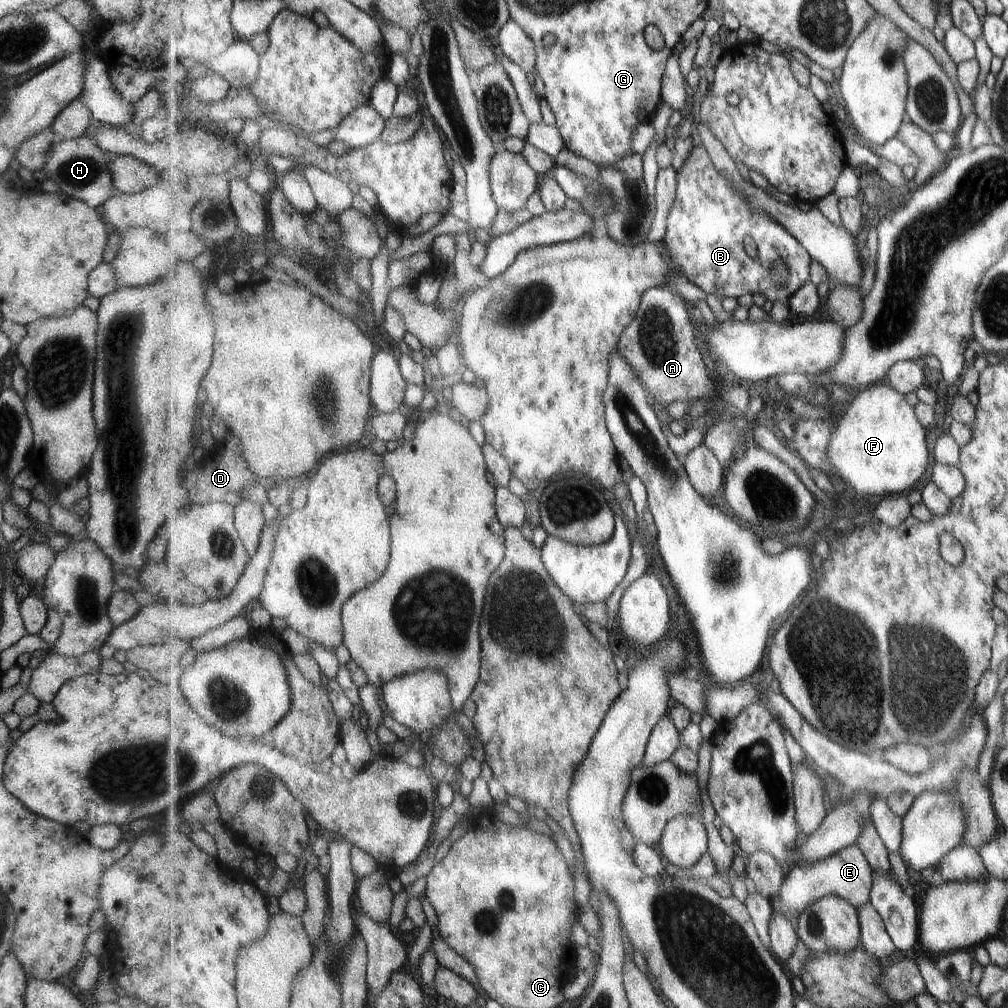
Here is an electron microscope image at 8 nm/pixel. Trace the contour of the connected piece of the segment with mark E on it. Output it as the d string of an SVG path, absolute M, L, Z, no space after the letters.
M855 843L814 863L808 863L803 859L801 863L791 868L791 872L787 874L779 892L769 900L774 908L774 913L789 920L798 918L813 901L829 895L845 897L845 900L858 909L871 901L874 872L875 870L860 846Z

